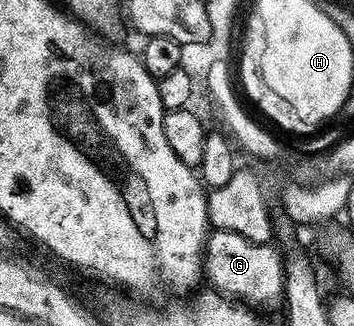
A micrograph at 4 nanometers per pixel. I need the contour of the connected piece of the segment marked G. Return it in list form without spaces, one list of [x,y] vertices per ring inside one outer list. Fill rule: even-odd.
[[[211,229],[206,236],[206,248],[202,252],[202,268],[204,278],[217,293],[231,299],[241,300],[245,305],[251,308],[259,308],[258,306],[270,306],[274,301],[281,299],[284,294],[286,284],[286,267],[284,265],[283,251],[278,251],[277,245],[270,242],[253,242],[252,240],[244,240],[244,236],[240,236],[236,232],[228,232],[227,230]]]

